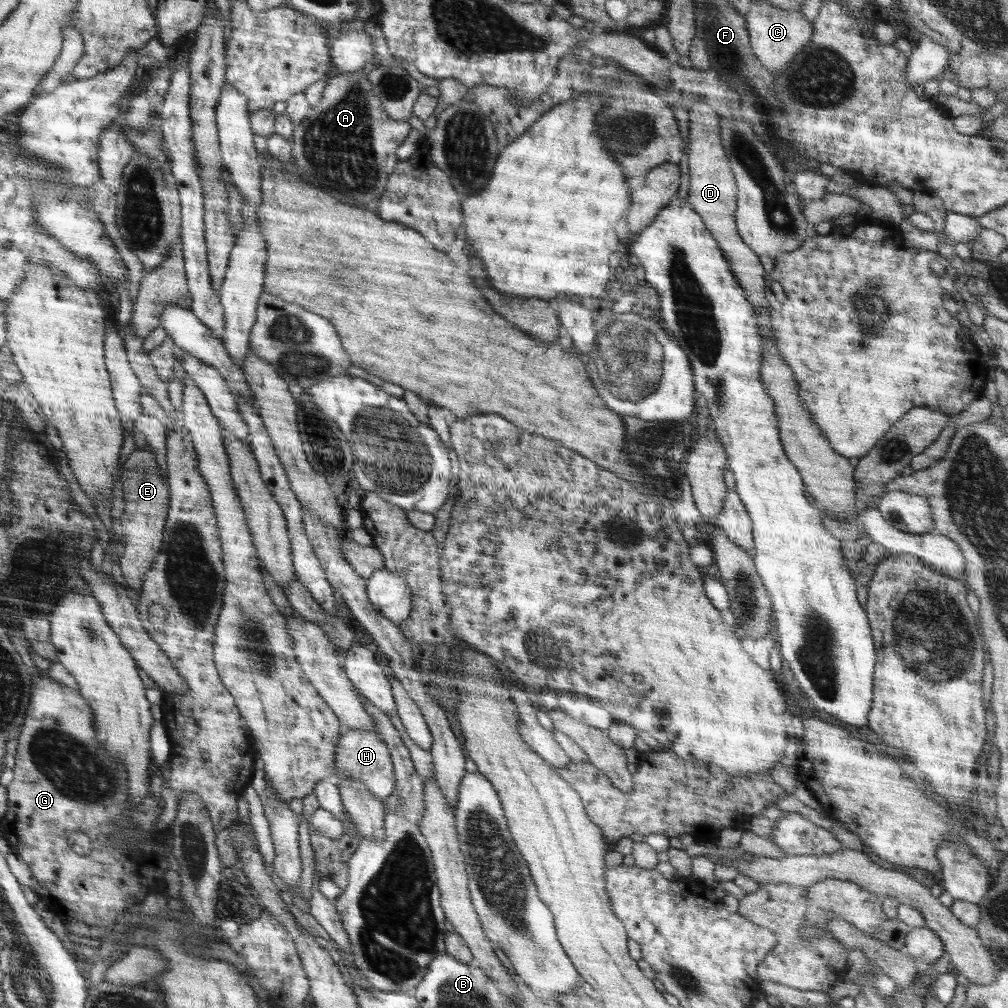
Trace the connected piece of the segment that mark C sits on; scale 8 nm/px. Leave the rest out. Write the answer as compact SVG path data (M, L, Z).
M752 1L750 9L743 15L746 19L749 43L756 58L772 74L781 73L794 56L810 42L813 26L800 11L789 11L775 7L764 1Z

